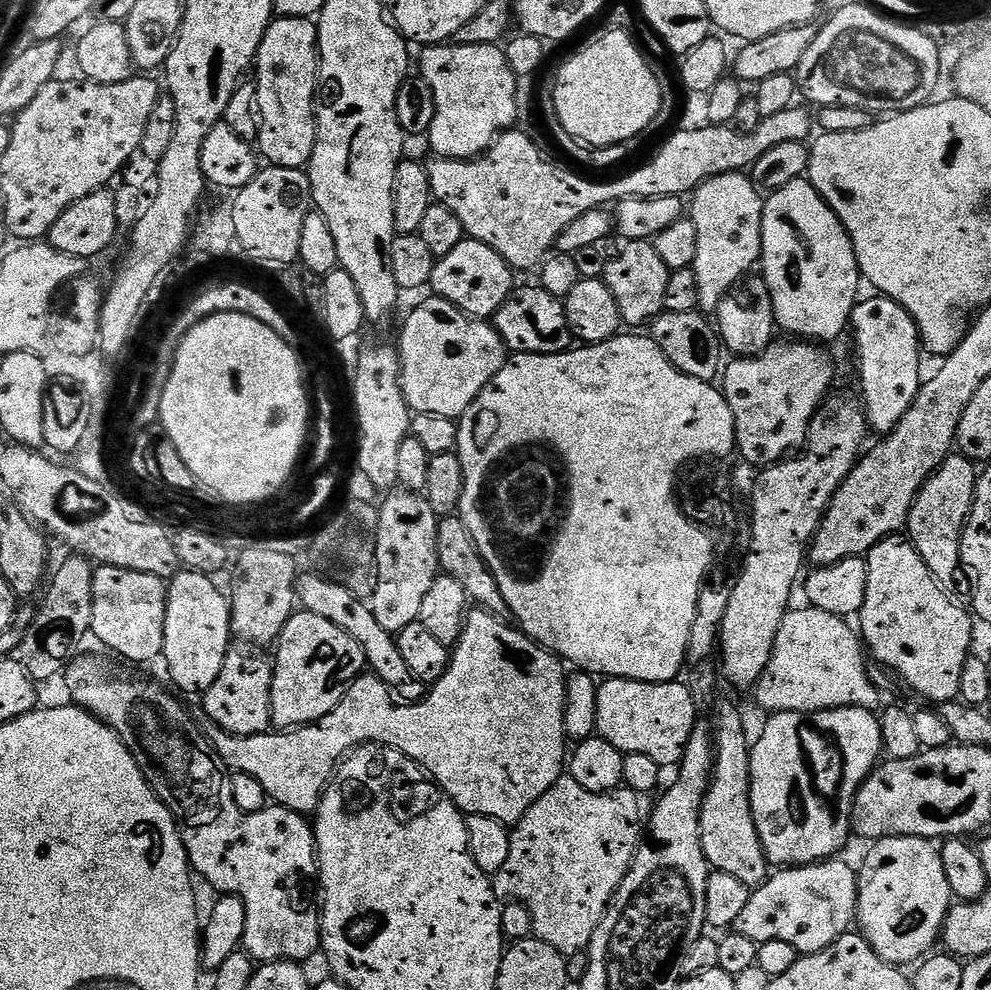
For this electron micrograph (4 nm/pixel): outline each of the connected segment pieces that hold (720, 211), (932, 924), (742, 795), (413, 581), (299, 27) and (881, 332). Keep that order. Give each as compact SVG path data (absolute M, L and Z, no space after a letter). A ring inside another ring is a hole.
M744 172L715 176L691 193L690 218L698 229L698 254L694 254L691 267L698 278L698 298L705 313L715 313L719 304L749 275L747 272L761 263L764 201L756 181Z
M887 836L875 841L864 856L864 865L859 865L858 902L855 923L870 942L870 946L888 964L911 965L927 957L941 939L944 919L954 903L952 887L946 882L946 870L942 866L940 848L931 840L920 836Z
M722 701L716 712L712 783L708 786L700 811L702 850L708 859L709 869L731 874L749 890L755 890L768 880L770 865L762 838L758 838L758 826L754 826L754 810L750 806L752 744L744 729L743 714L730 701Z
M392 490L387 493L384 505L379 505L380 521L377 532L375 584L370 597L374 618L382 630L393 634L420 619L422 602L434 586L441 571L436 553L436 525L438 517L428 497L419 492Z
M289 16L273 19L272 25L262 38L254 61L254 83L260 111L258 152L269 165L278 168L304 168L311 160L316 145L316 30L317 25L311 19L303 20Z
M872 294L872 297L861 299L852 312L850 321L851 335L856 335L856 356L860 359L860 392L862 407L868 417L868 427L873 433L887 434L895 430L902 422L902 414L910 410L914 398L920 393L922 375L920 376L920 356L922 345L920 331L916 328L914 318L898 302L889 296Z

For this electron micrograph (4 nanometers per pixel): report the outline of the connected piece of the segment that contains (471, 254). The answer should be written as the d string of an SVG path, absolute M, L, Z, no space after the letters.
M466 238L450 250L450 254L439 257L434 266L430 292L433 297L450 302L458 310L476 320L491 321L498 311L511 298L517 287L517 273L508 265L506 258L498 254L486 242Z

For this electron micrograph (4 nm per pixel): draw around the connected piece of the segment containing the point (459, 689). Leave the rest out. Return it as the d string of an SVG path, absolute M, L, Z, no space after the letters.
M483 610L469 611L468 615L464 617L464 629L460 635L460 640L456 647L451 649L446 674L442 674L439 682L431 685L430 691L423 700L397 702L394 699L392 689L386 687L379 678L371 674L361 674L349 684L348 691L344 693L342 702L338 702L338 706L334 706L334 710L330 710L330 714L326 714L314 724L303 724L301 728L293 728L291 730L269 730L260 736L231 736L229 732L221 730L213 720L205 719L202 724L202 731L207 736L208 741L211 742L212 748L220 756L220 761L224 763L225 768L232 772L250 774L254 778L258 778L258 782L262 782L262 790L266 790L269 801L275 802L279 807L288 808L292 812L301 814L315 813L316 807L320 805L320 797L323 796L328 783L331 782L332 776L335 774L341 760L348 755L351 749L362 744L375 742L385 745L395 750L401 757L419 764L425 773L435 783L439 784L441 790L456 803L456 807L461 812L468 816L494 818L498 822L505 824L505 826L514 826L523 818L526 810L530 810L530 806L534 806L534 802L538 802L538 798L542 798L542 794L546 794L546 790L550 790L550 786L554 786L554 782L560 780L562 773L565 771L564 703L566 702L566 682L568 677L561 657L557 656L555 652L548 651L541 644L537 644L536 641L531 640L529 636L524 635L519 627L513 626L511 623L508 625L508 622L507 619L496 616L492 612Z

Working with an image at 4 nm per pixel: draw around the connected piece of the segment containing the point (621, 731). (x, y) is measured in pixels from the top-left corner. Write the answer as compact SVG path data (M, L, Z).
M605 679L598 687L597 733L619 752L646 754L646 758L654 758L661 766L679 765L690 734L698 727L698 701L692 697L691 687L680 683L647 684L637 680Z

